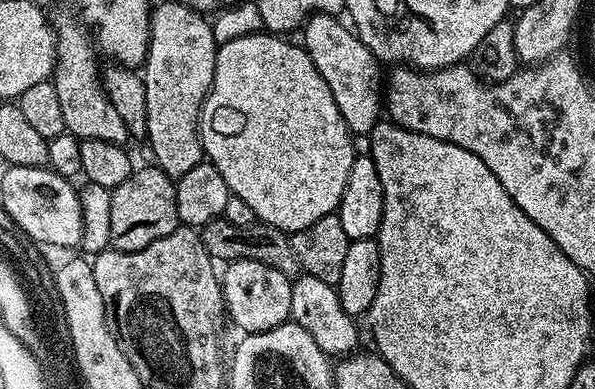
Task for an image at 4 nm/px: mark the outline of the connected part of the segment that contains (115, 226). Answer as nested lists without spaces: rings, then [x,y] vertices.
[[[154,165],[132,170],[121,185],[113,188],[109,207],[109,233],[111,247],[117,251],[136,251],[145,249],[161,237],[169,237],[180,227],[177,217],[176,180]]]

